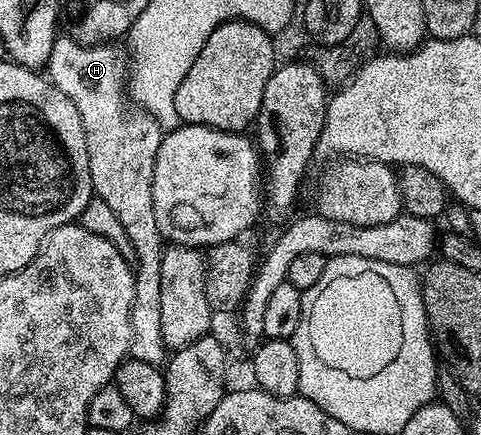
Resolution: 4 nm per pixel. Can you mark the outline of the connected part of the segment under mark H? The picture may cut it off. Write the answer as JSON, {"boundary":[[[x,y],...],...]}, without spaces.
{"boundary":[[[59,36],[54,39],[48,77],[76,104],[86,133],[94,193],[116,212],[128,232],[128,240],[132,240],[132,248],[136,248],[129,357],[161,367],[168,358],[168,347],[160,332],[160,264],[164,239],[160,228],[156,228],[152,172],[164,131],[150,113],[132,101],[128,93],[128,54],[118,44],[86,46],[69,36]]]}

